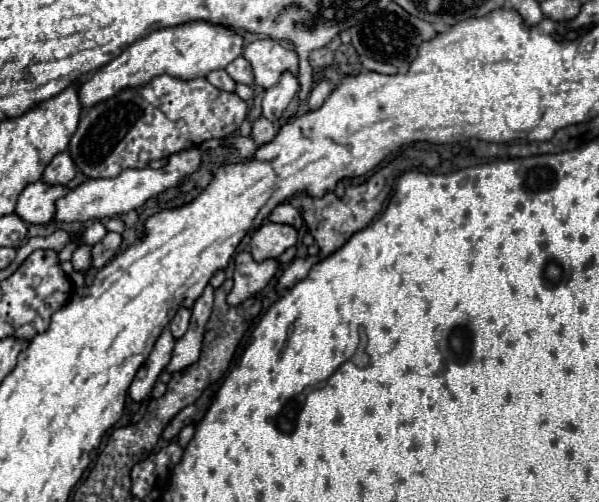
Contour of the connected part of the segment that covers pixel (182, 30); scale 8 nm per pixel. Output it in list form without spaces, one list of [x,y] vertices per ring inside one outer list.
[[[194,20],[194,22],[184,22],[178,26],[160,28],[152,32],[150,36],[136,40],[118,58],[102,66],[94,74],[94,78],[86,80],[80,86],[78,94],[84,106],[92,106],[96,102],[112,98],[122,88],[142,86],[160,74],[168,74],[168,76],[182,78],[182,80],[206,76],[208,72],[224,68],[226,64],[236,60],[242,54],[242,44],[244,42],[242,42],[240,32],[224,24],[210,24],[206,20]]]

